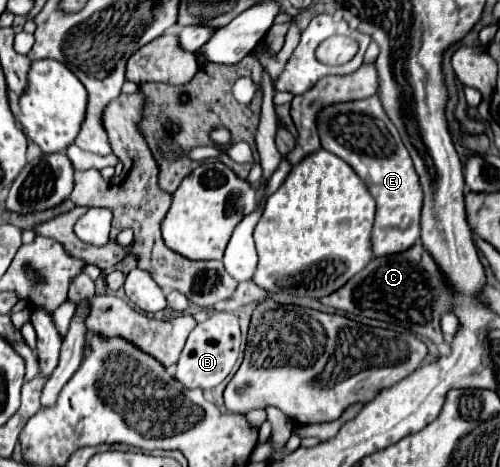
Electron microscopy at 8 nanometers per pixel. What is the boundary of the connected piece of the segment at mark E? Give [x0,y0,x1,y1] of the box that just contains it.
[317,97,423,257]

